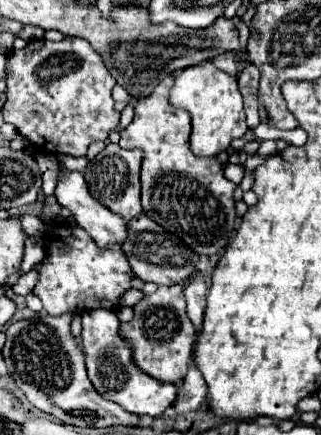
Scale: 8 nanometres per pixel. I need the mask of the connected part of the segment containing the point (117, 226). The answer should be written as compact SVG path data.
M62 169L60 179L58 179L58 187L56 187L56 199L60 205L70 209L76 223L96 241L98 247L102 247L102 249L122 247L122 243L126 241L126 221L120 215L114 215L110 209L106 209L98 201L94 201L94 197L90 197L82 173L78 173L78 171L68 173L66 169Z

